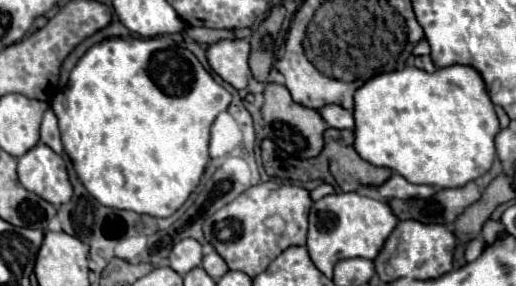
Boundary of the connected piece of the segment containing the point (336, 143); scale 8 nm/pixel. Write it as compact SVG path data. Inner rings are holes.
M327 130L325 134L325 150L321 154L323 160L329 162L331 172L331 160L333 160L333 178L341 178L343 174L343 192L357 192L361 188L377 188L383 184L389 176L389 168L377 168L363 160L355 148L355 136L351 130Z

